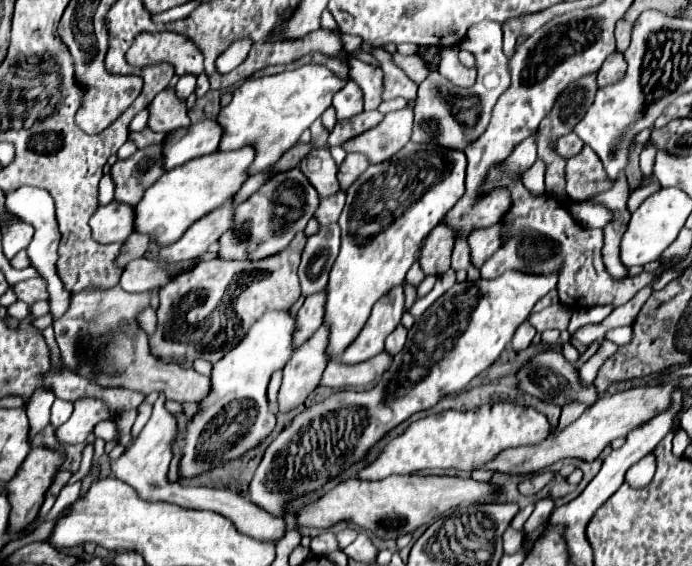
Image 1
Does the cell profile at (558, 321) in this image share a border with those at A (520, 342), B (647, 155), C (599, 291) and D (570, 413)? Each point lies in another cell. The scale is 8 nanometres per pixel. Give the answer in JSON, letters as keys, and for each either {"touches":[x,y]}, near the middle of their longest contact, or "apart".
{"A":{"touches":[532,325]},"B":"apart","C":{"touches":[565,306]},"D":"apart"}

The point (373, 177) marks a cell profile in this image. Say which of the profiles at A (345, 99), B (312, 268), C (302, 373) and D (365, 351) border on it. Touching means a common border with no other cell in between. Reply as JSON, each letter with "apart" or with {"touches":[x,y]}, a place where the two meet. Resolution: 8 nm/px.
{"A":"apart","B":{"touches":[337,254]},"C":{"touches":[328,339]},"D":{"touches":[368,318]}}

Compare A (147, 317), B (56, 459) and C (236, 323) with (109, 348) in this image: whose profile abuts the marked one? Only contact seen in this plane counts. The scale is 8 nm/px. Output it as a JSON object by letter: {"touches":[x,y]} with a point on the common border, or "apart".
{"A":{"touches":[137,324]},"B":"apart","C":{"touches":[149,349]}}

